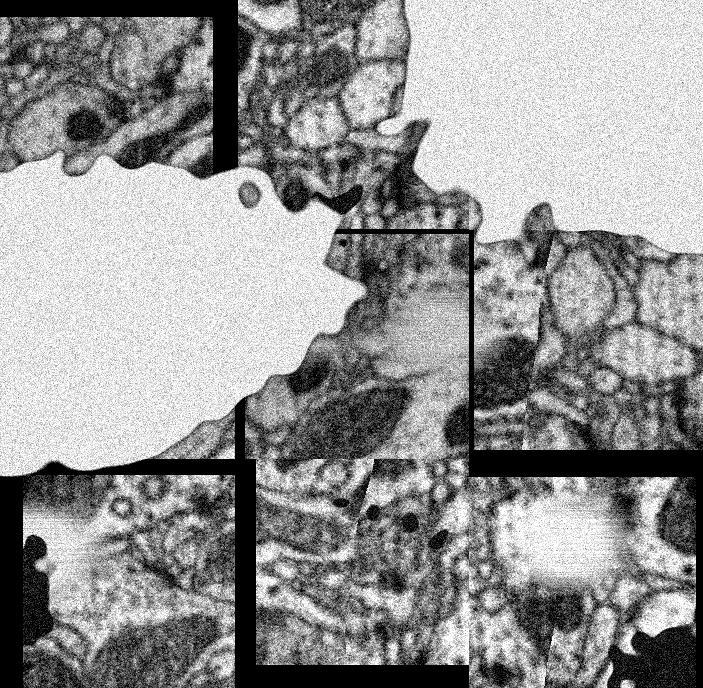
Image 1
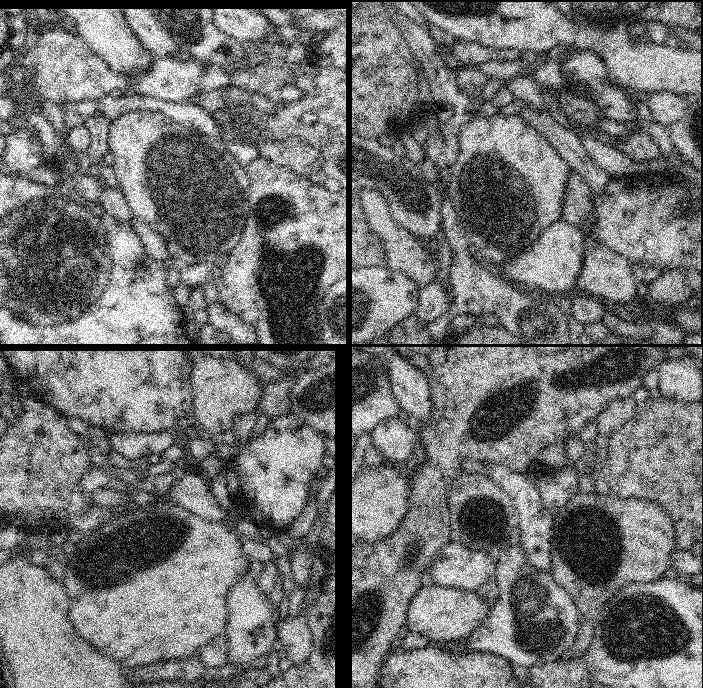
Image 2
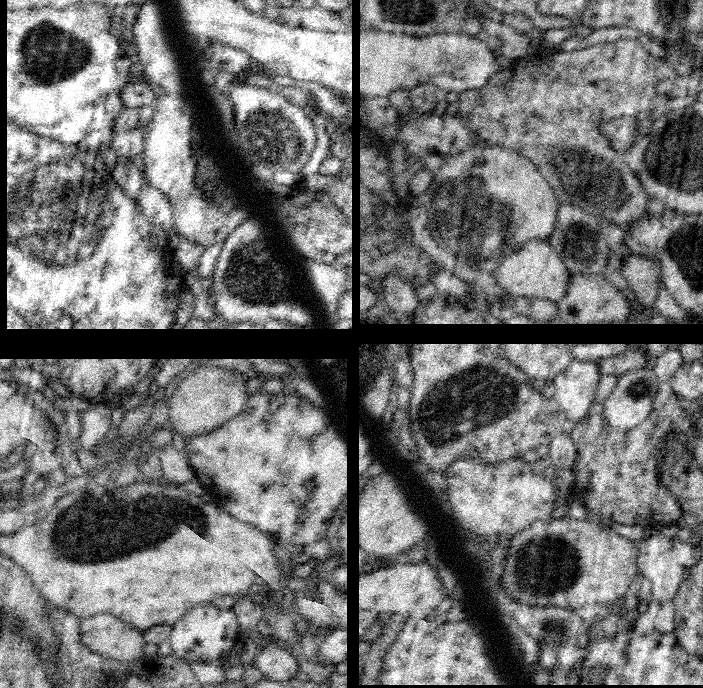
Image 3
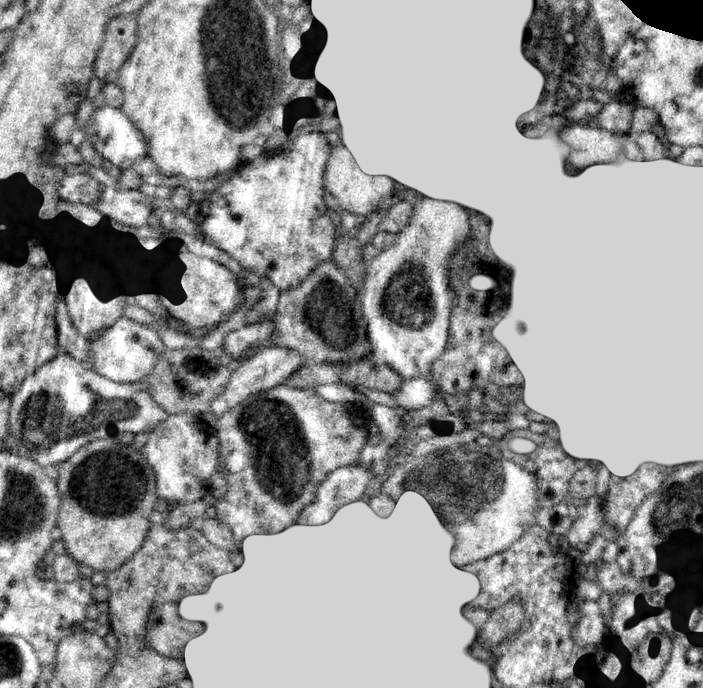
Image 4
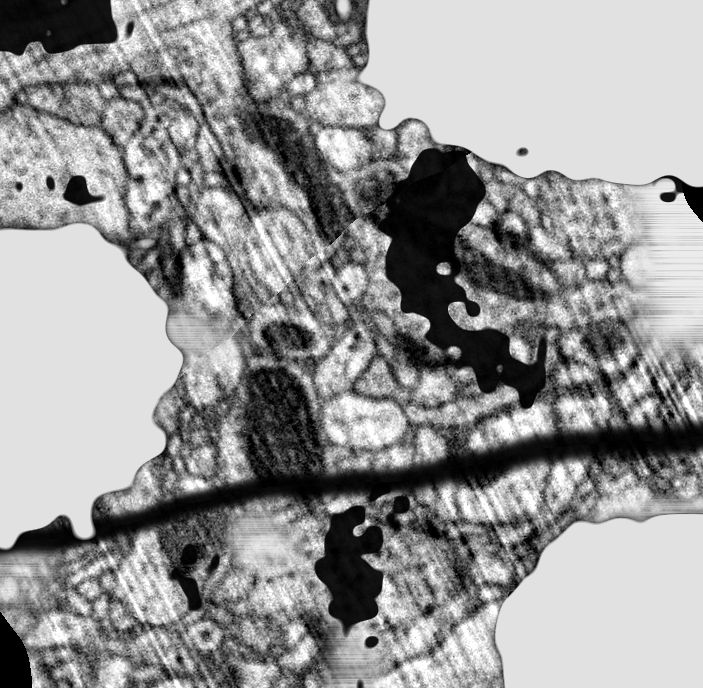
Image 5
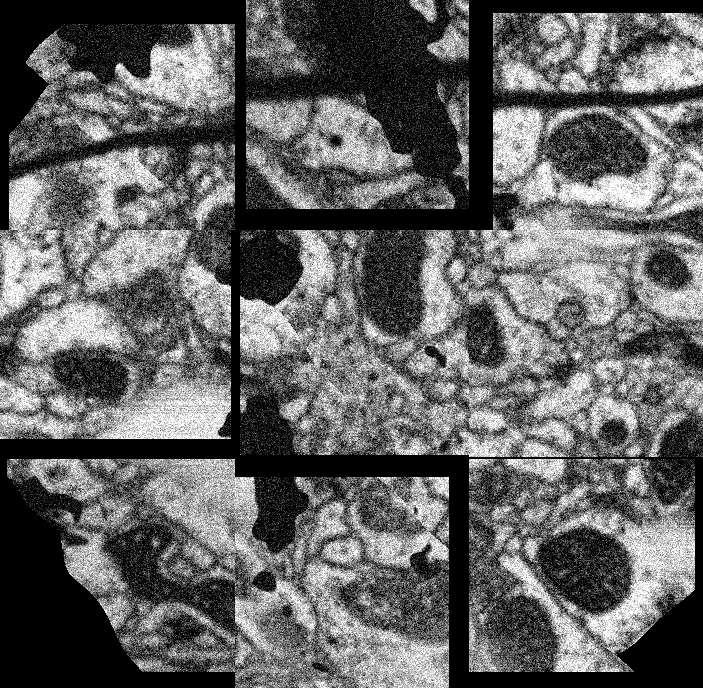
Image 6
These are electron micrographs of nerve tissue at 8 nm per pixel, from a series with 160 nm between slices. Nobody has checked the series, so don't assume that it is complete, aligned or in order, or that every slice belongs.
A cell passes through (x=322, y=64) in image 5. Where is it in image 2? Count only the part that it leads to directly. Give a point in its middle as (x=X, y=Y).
(x=533, y=622)

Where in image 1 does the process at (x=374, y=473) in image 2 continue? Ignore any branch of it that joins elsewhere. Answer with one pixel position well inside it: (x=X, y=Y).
(x=581, y=292)

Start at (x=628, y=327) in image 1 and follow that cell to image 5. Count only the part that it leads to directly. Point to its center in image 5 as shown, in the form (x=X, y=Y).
(x=358, y=97)

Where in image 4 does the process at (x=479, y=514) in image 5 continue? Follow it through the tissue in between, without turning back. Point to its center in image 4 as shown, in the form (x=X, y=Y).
(x=471, y=502)

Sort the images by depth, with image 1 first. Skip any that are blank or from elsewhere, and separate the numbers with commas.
1, 6, 3, 4, 2, 5

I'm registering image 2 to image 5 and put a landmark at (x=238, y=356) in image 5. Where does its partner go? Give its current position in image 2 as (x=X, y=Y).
(x=252, y=386)

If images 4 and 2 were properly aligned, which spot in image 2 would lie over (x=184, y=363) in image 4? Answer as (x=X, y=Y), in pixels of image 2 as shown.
(x=462, y=510)

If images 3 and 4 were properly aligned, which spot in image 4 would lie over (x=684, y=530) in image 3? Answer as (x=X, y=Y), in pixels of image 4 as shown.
(x=102, y=626)

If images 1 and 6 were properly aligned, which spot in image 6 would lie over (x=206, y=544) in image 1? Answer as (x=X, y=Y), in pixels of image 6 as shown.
(x=305, y=664)

